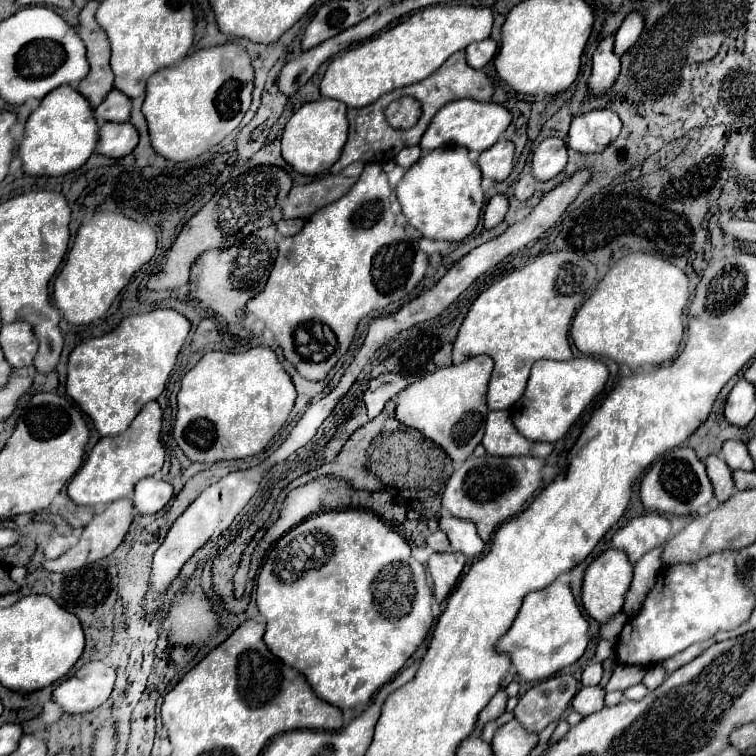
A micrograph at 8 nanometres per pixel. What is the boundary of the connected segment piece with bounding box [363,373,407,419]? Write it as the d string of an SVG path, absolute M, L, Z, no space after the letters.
M385 373L385 375L379 375L379 377L371 379L369 389L367 389L365 397L363 397L365 405L367 405L369 419L377 417L383 411L385 403L389 399L393 399L405 387L407 387L407 381L397 373Z

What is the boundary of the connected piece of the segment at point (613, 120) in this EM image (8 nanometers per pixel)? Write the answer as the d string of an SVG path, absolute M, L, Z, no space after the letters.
M593 109L575 117L569 129L569 147L579 153L601 153L617 139L621 119L609 109Z

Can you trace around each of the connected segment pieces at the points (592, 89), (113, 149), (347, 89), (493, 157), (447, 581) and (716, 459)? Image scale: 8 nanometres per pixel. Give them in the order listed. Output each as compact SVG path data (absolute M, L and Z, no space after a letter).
M605 37L593 55L593 71L587 81L589 93L593 97L603 97L615 83L619 69L621 63L619 57L613 53L613 37Z
M105 123L99 131L97 153L109 157L123 157L139 143L139 131L131 123Z
M431 5L415 11L411 17L401 21L399 25L383 31L381 35L347 49L343 55L337 55L321 81L321 95L343 101L347 107L365 107L377 101L387 91L417 83L437 71L453 53L463 51L467 45L475 41L483 41L491 35L493 27L493 11L489 7L473 7L473 5Z
M499 139L493 147L481 153L479 169L491 181L503 181L513 171L513 143Z
M435 553L429 557L429 573L435 581L435 599L439 603L443 603L457 585L465 563L463 553Z
M711 455L707 457L705 461L707 465L707 473L709 473L709 479L713 483L713 489L715 489L715 497L717 501L725 501L731 497L731 493L735 491L735 483L733 483L733 471L729 471L727 463L719 457L719 455Z

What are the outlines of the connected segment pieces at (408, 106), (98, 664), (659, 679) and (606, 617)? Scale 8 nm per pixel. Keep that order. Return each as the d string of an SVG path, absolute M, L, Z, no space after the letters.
M411 97L397 99L395 103L391 103L385 109L385 119L395 129L413 127L419 121L419 115L421 115L421 103L417 99L411 99Z
M89 661L73 677L53 689L51 699L65 713L89 713L103 705L115 683L115 669L103 661Z
M653 667L653 669L649 669L647 675L643 677L643 685L645 685L649 691L657 689L663 681L665 681L665 673L663 673L661 667Z
M607 549L605 553L601 553L585 571L585 579L583 579L583 607L589 613L591 619L595 619L597 623L607 623L611 621L625 603L625 595L629 591L633 579L633 565L629 563L627 555L619 549Z

